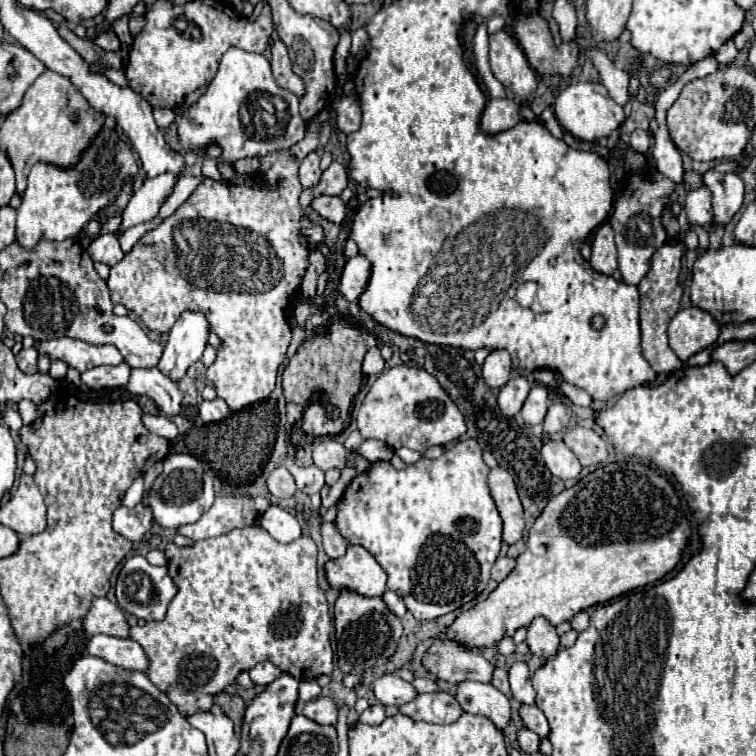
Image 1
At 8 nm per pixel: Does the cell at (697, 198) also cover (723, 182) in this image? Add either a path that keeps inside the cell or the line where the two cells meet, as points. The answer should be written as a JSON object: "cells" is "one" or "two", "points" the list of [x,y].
{"cells":"two","points":[[702,183],[706,185],[706,187],[711,191],[713,226]]}

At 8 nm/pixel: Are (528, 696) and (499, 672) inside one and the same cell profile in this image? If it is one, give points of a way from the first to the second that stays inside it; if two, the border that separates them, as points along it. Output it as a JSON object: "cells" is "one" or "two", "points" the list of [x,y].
{"cells":"two","points":[[508,669],[509,684],[513,695],[512,699]]}

